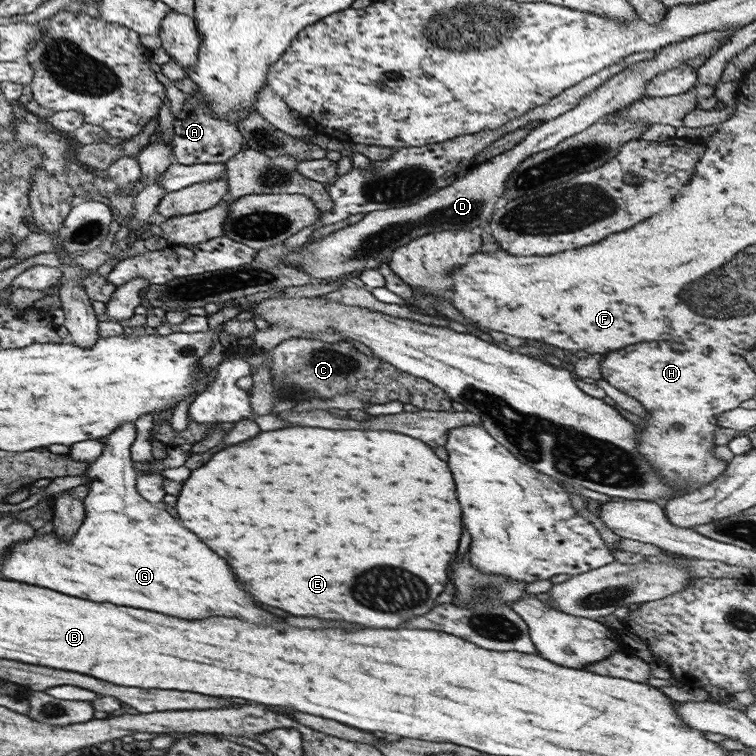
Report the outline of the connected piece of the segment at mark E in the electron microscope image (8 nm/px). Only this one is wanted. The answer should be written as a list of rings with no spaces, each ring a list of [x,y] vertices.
[[[281,428],[271,432],[259,432],[255,438],[233,444],[215,452],[207,466],[199,466],[183,482],[177,494],[175,512],[181,524],[197,534],[217,556],[221,556],[235,574],[235,580],[247,588],[255,602],[279,608],[291,616],[313,616],[319,620],[343,620],[369,628],[401,628],[410,617],[421,616],[435,606],[435,598],[443,592],[447,583],[447,564],[457,552],[461,538],[461,514],[455,500],[451,472],[445,462],[433,456],[423,442],[385,430],[325,430],[325,428]]]

